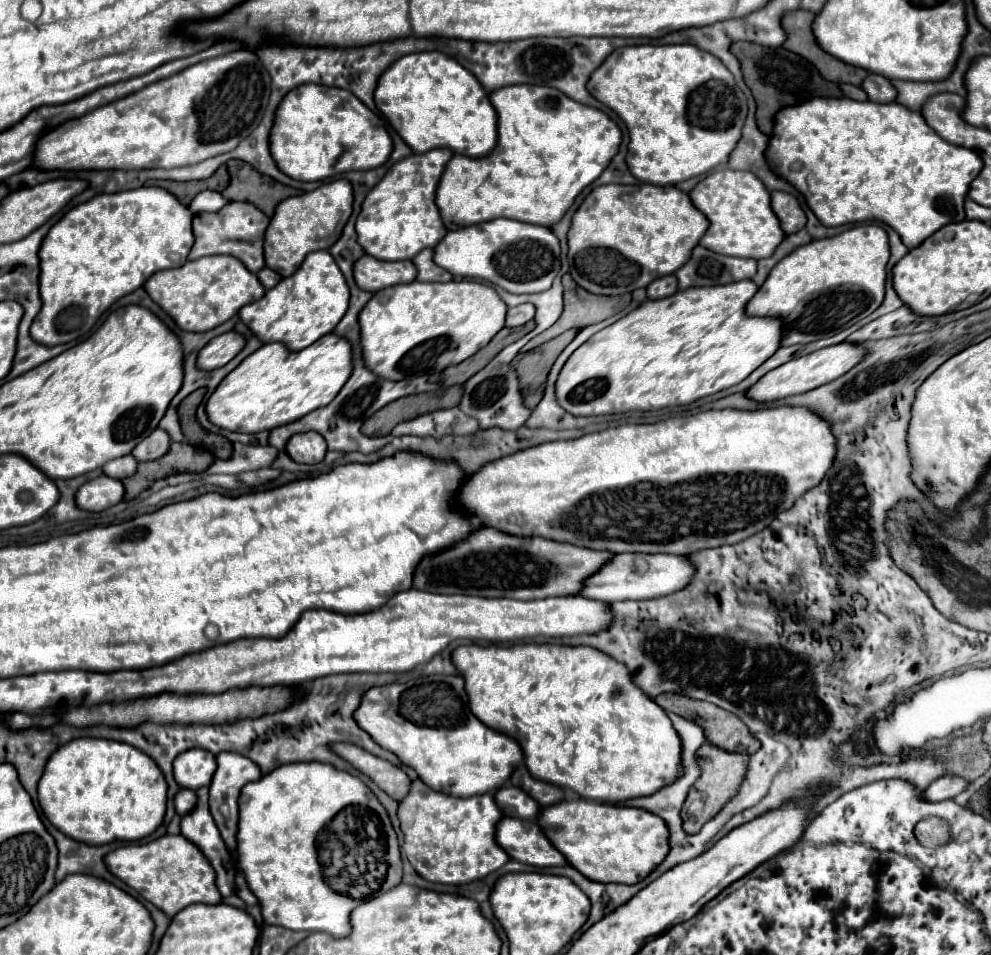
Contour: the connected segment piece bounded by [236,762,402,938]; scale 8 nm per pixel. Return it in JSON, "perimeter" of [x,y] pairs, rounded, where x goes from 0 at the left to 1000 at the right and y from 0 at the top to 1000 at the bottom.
{"perimeter":[[[295,798],[244,825],[238,875],[240,907],[248,915],[252,932],[262,942],[268,968],[287,970],[291,974],[331,976],[339,982],[353,978],[353,957],[363,942],[347,940],[327,924],[319,875],[343,848],[355,842],[371,844],[383,854],[385,873],[390,875],[390,898],[406,903],[402,875],[390,846],[363,815],[351,808],[325,798]]]}

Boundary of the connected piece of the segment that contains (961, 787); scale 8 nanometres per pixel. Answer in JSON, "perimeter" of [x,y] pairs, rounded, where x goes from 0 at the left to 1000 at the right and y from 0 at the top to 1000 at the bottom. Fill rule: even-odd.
{"perimeter":[[[955,813],[955,815],[947,815],[942,817],[932,829],[930,834],[938,840],[947,840],[947,838],[957,838],[957,836],[965,836],[969,829],[975,827],[979,819],[971,813]]]}

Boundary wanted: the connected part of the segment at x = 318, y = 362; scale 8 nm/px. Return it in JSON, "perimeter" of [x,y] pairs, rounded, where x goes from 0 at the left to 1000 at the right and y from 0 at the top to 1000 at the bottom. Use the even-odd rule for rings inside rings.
{"perimeter":[[[329,350],[311,366],[295,371],[289,362],[266,360],[234,387],[208,421],[214,444],[234,452],[258,454],[293,444],[315,429],[333,423],[355,392],[353,358],[339,350]]]}

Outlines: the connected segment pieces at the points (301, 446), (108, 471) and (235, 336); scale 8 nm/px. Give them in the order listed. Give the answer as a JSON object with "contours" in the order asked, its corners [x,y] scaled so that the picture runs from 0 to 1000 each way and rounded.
{"contours":[[[[307,452],[307,454],[297,454],[291,465],[289,473],[297,484],[307,484],[307,486],[321,486],[327,482],[331,471],[331,465],[327,459],[319,452]]],[[[129,475],[129,477],[125,477],[125,480],[117,480],[117,482],[113,482],[113,484],[107,484],[107,486],[105,486],[105,496],[123,503],[123,501],[135,498],[135,496],[137,496],[137,490],[139,490],[139,482]]],[[[236,346],[224,350],[224,352],[218,352],[202,366],[200,385],[218,387],[218,385],[230,381],[246,364],[246,358],[248,358],[246,352]]]]}

